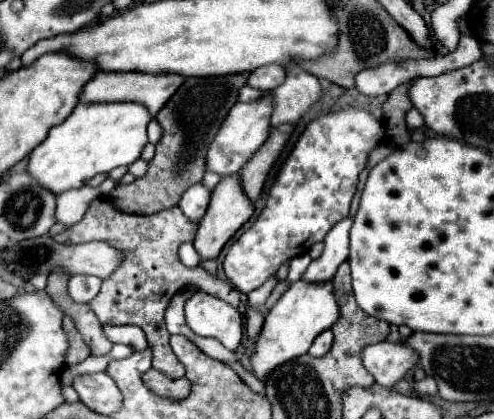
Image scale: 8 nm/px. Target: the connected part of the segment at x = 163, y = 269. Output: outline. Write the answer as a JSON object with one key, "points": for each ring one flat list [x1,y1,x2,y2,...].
{"points":[[97,198,91,202,87,214,83,216,81,222,73,224,65,232,53,236,55,242,63,244,81,244,81,242,91,242,91,240,101,240,111,244,113,248,121,250,123,260,119,268,103,280,99,294,89,302,93,312,101,322,107,324,135,324,143,328,147,334,147,342,153,348,153,368,163,372,169,378,183,378,185,370,183,364,177,360,169,346,169,332,165,328,165,308,169,300,187,284,195,284,199,290,217,296,231,306,239,306,239,290,233,288,227,280,219,280,217,276,211,276,207,270,201,266,197,268,185,268,179,258,177,258,177,248,183,242,191,242,195,238,197,224,189,222,179,206,165,208,157,214,151,216,141,216,141,214,127,214,121,212,113,206,111,200]]}

